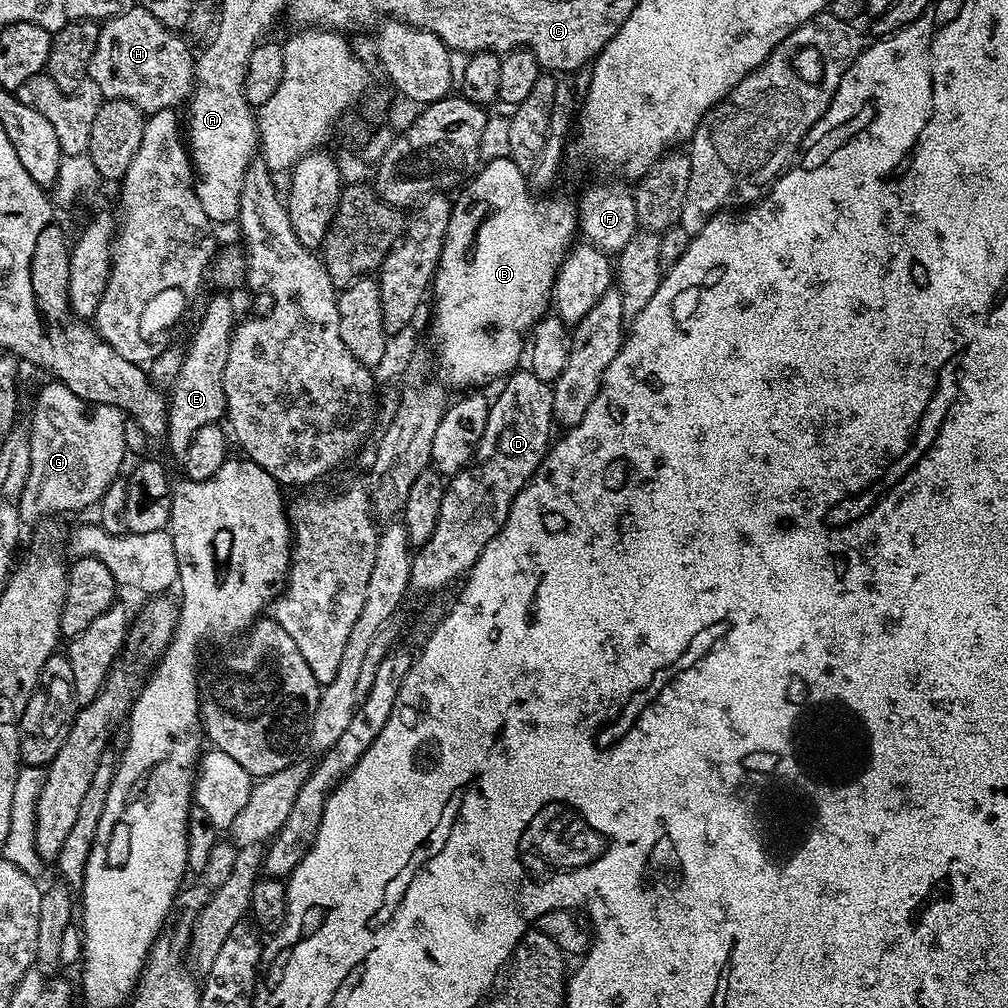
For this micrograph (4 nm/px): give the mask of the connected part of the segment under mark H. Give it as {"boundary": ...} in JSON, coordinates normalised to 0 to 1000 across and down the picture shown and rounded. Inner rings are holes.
{"boundary":[[[141,7],[125,10],[125,14],[117,14],[113,18],[99,24],[97,46],[93,50],[93,58],[89,58],[87,79],[93,84],[100,96],[109,99],[124,99],[144,113],[165,109],[175,109],[189,96],[192,86],[192,52],[187,49],[178,31],[161,26],[153,14]]]}

